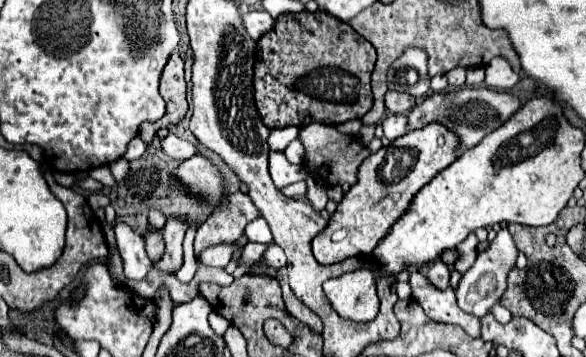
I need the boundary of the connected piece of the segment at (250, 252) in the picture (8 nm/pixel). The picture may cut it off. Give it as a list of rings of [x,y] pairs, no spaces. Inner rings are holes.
[[[248,243],[248,245],[244,247],[244,253],[242,253],[240,263],[250,263],[250,261],[256,261],[256,259],[262,255],[262,251],[265,251],[267,248],[267,244]],[[256,249],[262,249],[262,251],[256,251]]]

